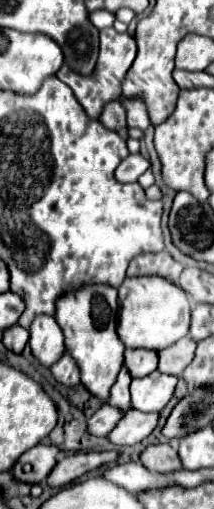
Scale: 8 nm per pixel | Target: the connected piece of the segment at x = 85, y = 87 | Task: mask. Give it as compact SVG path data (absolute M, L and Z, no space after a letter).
M113 27L109 29L103 29L101 31L101 47L99 47L99 59L97 59L97 69L93 71L91 77L85 77L85 75L79 75L79 73L73 73L69 67L61 67L57 71L57 77L71 87L75 99L79 101L79 105L83 105L85 113L91 117L91 119L99 119L105 103L109 101L117 101L121 97L121 83L135 59L135 53L137 53L137 47L135 47L135 39L127 33L117 33Z

